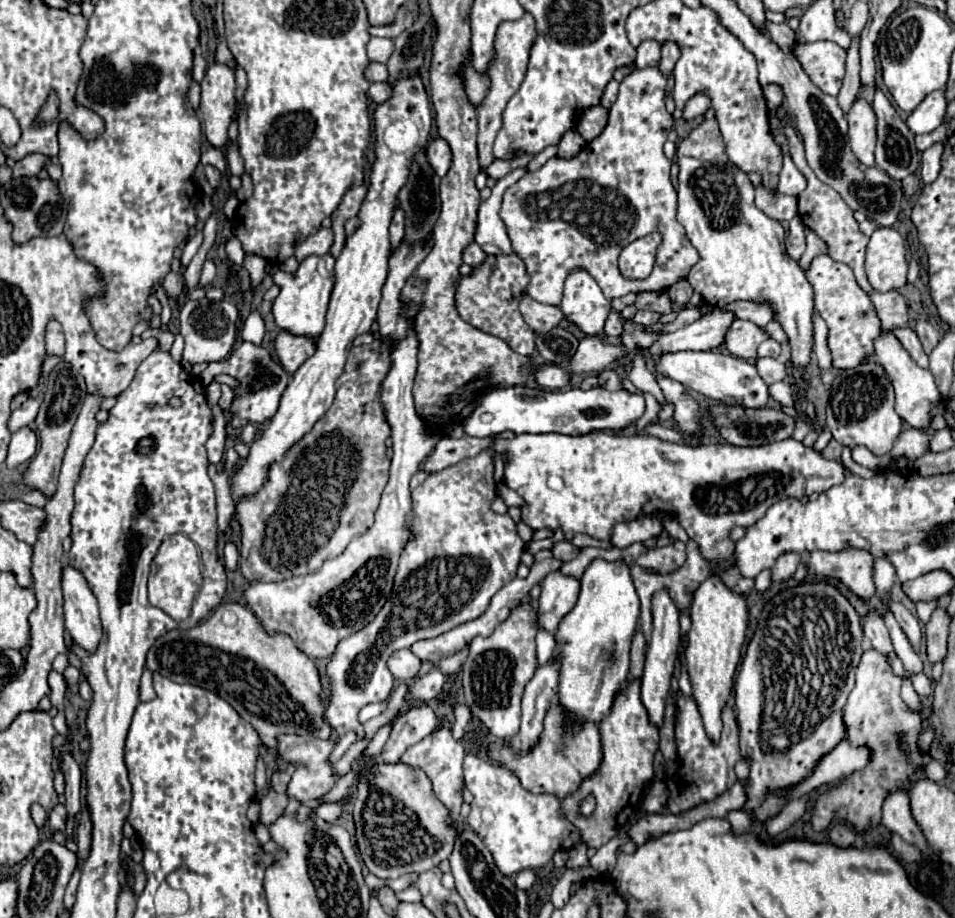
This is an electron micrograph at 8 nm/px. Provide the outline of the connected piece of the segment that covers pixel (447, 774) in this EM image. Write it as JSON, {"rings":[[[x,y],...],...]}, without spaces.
{"rings":[[[441,723],[433,733],[429,733],[425,739],[421,739],[419,743],[411,745],[403,755],[401,755],[401,763],[413,767],[413,769],[421,769],[433,783],[433,793],[435,797],[445,803],[445,807],[449,809],[449,813],[457,819],[459,817],[459,809],[461,809],[461,795],[459,795],[459,787],[463,783],[463,755],[467,748],[475,743],[482,735],[479,729],[467,732],[461,740],[455,741],[451,735],[451,725],[449,723]]]}

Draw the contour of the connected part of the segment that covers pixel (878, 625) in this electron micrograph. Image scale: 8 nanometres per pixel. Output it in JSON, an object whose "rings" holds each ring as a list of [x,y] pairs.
{"rings":[[[873,609],[873,611],[867,611],[867,615],[863,617],[863,621],[865,621],[865,639],[867,639],[867,645],[871,645],[877,651],[881,651],[883,655],[887,655],[891,659],[893,671],[903,677],[905,675],[905,669],[903,669],[901,661],[897,659],[897,655],[893,653],[889,631],[883,625],[883,615]]]}

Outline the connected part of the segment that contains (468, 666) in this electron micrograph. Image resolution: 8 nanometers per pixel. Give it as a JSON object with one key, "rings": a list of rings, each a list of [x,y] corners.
{"rings":[[[521,603],[513,613],[497,625],[489,637],[475,637],[471,641],[469,657],[463,665],[463,691],[465,701],[475,717],[503,741],[511,741],[519,733],[521,719],[521,695],[525,683],[533,677],[537,667],[535,655],[537,611],[531,603]]]}

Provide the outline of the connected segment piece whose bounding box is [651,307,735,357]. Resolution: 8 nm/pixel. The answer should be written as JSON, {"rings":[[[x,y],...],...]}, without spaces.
{"rings":[[[713,307],[711,313],[703,315],[699,321],[659,337],[651,347],[651,353],[657,357],[667,351],[711,351],[725,341],[729,325],[735,321],[733,313],[725,307]]]}

